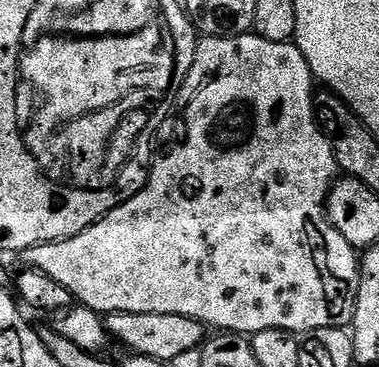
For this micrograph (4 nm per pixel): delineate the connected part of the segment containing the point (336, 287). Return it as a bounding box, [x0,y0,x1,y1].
[19,31,361,335]

